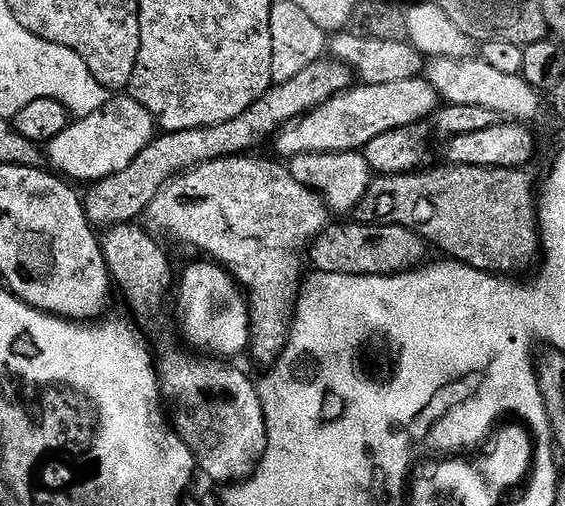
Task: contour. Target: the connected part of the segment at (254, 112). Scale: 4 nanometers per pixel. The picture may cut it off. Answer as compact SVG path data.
M321 59L306 67L281 85L273 84L242 115L230 119L226 123L218 123L210 127L198 127L173 133L161 132L144 148L142 155L121 173L110 175L101 181L91 182L87 186L88 194L83 194L84 210L88 222L97 230L111 229L114 225L127 225L143 218L154 195L170 179L187 169L196 169L202 163L222 159L223 157L239 157L251 154L264 140L280 132L280 128L289 125L298 117L312 113L322 103L326 103L334 95L345 93L354 84L354 74L342 62L335 59Z

